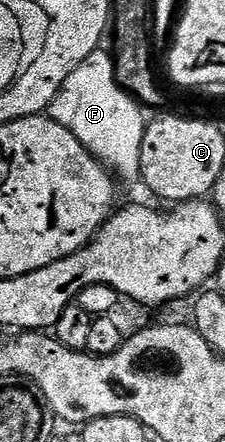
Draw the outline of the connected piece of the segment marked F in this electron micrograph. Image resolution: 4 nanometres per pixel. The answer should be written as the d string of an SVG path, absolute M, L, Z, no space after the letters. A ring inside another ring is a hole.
M99 49L84 57L84 61L68 73L68 81L60 85L60 93L51 101L48 114L73 133L76 141L88 148L121 182L123 179L137 184L142 177L140 149L148 122L141 110L138 100L118 83L113 54Z

